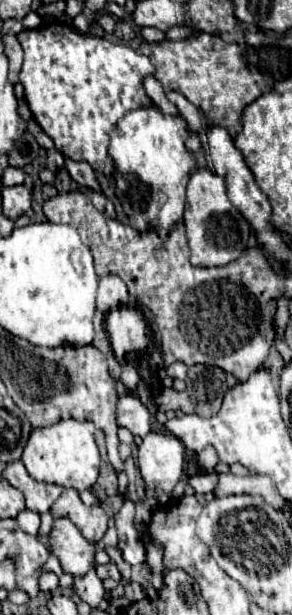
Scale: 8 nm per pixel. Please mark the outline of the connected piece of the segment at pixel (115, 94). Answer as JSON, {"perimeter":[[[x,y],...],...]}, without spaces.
{"perimeter":[[[61,19],[21,31],[17,39],[25,51],[19,81],[25,89],[33,119],[65,157],[87,161],[95,171],[113,175],[115,167],[113,159],[109,159],[109,131],[113,131],[117,121],[129,111],[155,105],[143,89],[143,79],[155,73],[149,57],[103,37],[81,35]]]}

